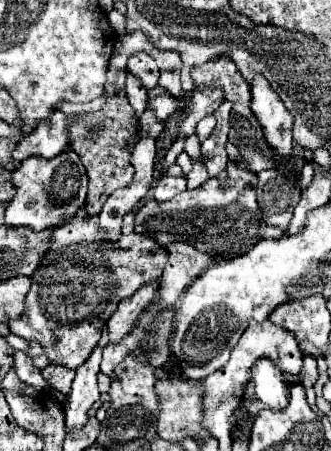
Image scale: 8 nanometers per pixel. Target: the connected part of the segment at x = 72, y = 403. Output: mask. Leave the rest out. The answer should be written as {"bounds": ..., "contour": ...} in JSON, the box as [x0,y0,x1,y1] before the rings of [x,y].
{"bounds":[66,329,106,433],"contour":[[[106,329],[102,335],[102,343],[98,343],[98,351],[94,351],[94,355],[90,355],[90,359],[76,369],[76,379],[72,383],[72,391],[66,399],[66,431],[74,433],[80,431],[84,427],[84,423],[88,421],[88,409],[100,399],[98,393],[98,385],[96,385],[96,377],[100,373],[100,357],[102,357],[102,347],[106,347]]]}

